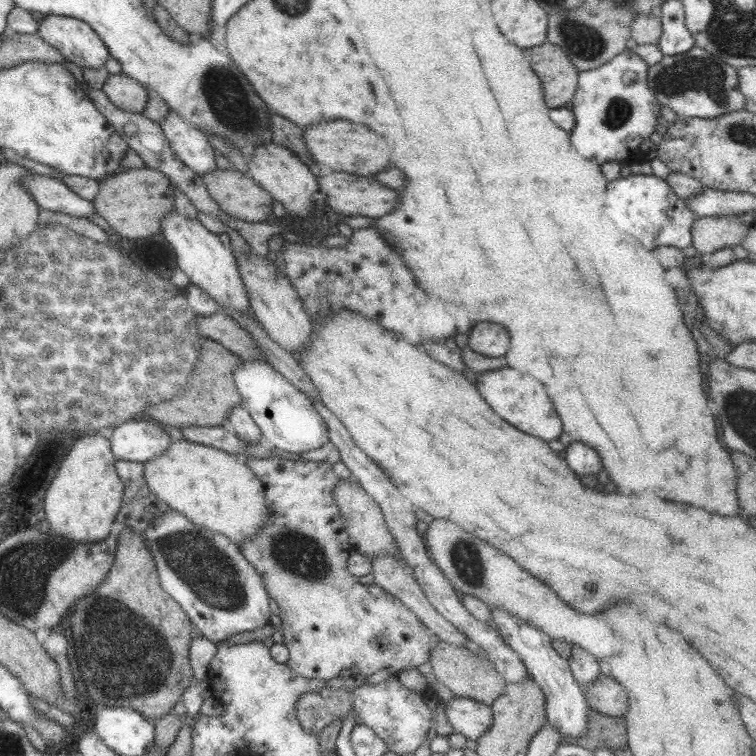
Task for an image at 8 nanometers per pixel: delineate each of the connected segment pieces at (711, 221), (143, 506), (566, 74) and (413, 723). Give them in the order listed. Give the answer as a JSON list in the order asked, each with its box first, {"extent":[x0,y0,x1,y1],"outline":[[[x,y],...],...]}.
[{"extent":[690,215,748,254],"outline":[[[709,215],[697,217],[690,228],[691,245],[697,254],[711,254],[721,248],[735,248],[742,244],[748,225],[740,215]]]},{"extent":[111,460,169,534],"outline":[[[117,460],[115,473],[123,483],[124,489],[120,509],[113,519],[111,532],[118,534],[128,528],[141,533],[159,513],[162,513],[162,510],[169,508],[148,489],[142,475],[141,462]]]},{"extent":[523,44,579,108],"outline":[[[541,44],[523,50],[533,72],[541,79],[544,101],[549,108],[563,107],[575,94],[579,71],[561,47]]]},{"extent":[352,677,431,754],"outline":[[[396,677],[375,685],[363,684],[354,688],[352,692],[352,714],[357,722],[371,728],[385,743],[387,750],[396,754],[411,754],[416,748],[426,745],[427,730],[431,720],[431,712],[425,705],[425,695],[417,695],[403,687]]]}]

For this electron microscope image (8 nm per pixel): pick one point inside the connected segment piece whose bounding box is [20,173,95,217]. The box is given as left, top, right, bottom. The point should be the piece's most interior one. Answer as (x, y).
(47, 192)

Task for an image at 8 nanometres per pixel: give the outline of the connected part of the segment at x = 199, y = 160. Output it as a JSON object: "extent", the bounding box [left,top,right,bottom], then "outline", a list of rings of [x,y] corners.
{"extent":[160,110,216,176],"outline":[[[170,110],[167,116],[160,122],[160,129],[163,131],[173,154],[187,167],[196,172],[199,176],[216,169],[215,158],[216,151],[213,150],[211,143],[206,136],[193,125],[186,123],[181,116],[177,116],[174,110]]]}

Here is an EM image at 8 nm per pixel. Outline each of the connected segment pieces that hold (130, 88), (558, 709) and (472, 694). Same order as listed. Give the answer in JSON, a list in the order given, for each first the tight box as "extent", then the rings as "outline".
[{"extent":[101,72,147,114],"outline":[[[122,72],[109,74],[101,90],[111,104],[125,112],[138,112],[139,114],[147,100],[147,91],[144,86]]]},{"extent":[491,607,588,737],"outline":[[[495,607],[491,610],[492,621],[502,639],[509,645],[523,661],[530,678],[541,689],[545,697],[546,720],[561,737],[578,737],[586,729],[588,706],[583,696],[582,689],[571,674],[568,659],[564,659],[557,654],[551,646],[550,636],[546,635],[540,628],[534,627],[531,623],[526,623],[518,616],[511,615],[510,612],[503,611],[502,608]]]},{"extent":[428,641,507,707],"outline":[[[438,641],[429,651],[428,662],[432,668],[433,678],[444,684],[454,696],[469,697],[482,702],[485,706],[490,707],[507,685],[496,673],[489,659],[461,645]]]}]

